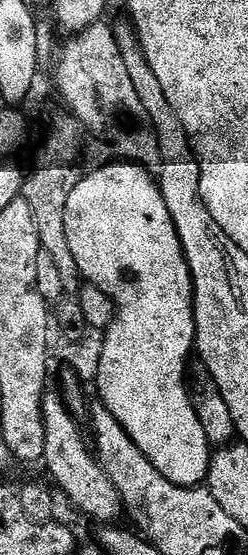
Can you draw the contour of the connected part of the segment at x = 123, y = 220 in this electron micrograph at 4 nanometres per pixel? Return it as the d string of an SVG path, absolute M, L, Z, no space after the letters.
M115 161L119 163L107 163L100 171L95 171L92 175L87 175L78 180L71 188L67 204L65 205L65 237L69 237L69 249L73 252L73 261L77 261L77 269L80 276L86 282L97 285L101 293L105 293L116 305L115 319L111 326L107 328L102 336L104 352L101 353L100 371L97 378L99 385L98 402L121 421L125 433L145 453L145 457L173 485L182 487L198 487L207 478L207 471L211 467L211 457L213 448L210 441L205 437L205 429L201 429L201 421L197 421L197 413L193 409L193 401L189 390L189 360L195 351L195 290L191 280L191 270L187 264L187 258L183 252L181 241L177 237L177 229L173 225L173 217L169 217L169 209L165 205L163 190L160 189L156 176L148 168L134 161Z

